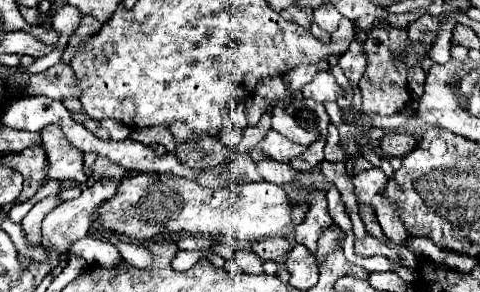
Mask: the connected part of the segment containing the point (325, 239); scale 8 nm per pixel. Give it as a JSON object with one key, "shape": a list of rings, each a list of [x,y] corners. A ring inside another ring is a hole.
{"shape":[[[332,223],[332,225],[320,235],[320,239],[318,239],[318,249],[316,249],[316,253],[314,253],[318,267],[322,267],[322,265],[326,263],[326,257],[328,257],[330,253],[340,251],[344,239],[346,239],[346,235],[344,235],[344,231],[342,231],[336,223]]]}

